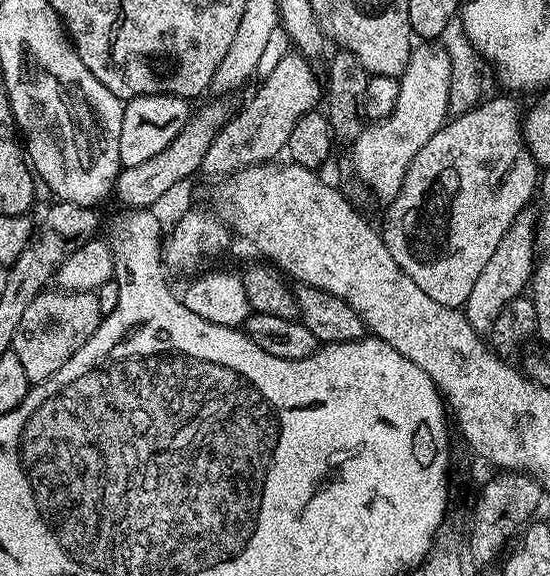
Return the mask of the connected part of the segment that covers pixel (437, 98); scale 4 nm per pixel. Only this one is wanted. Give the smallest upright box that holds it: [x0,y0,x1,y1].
[350,43,449,203]

